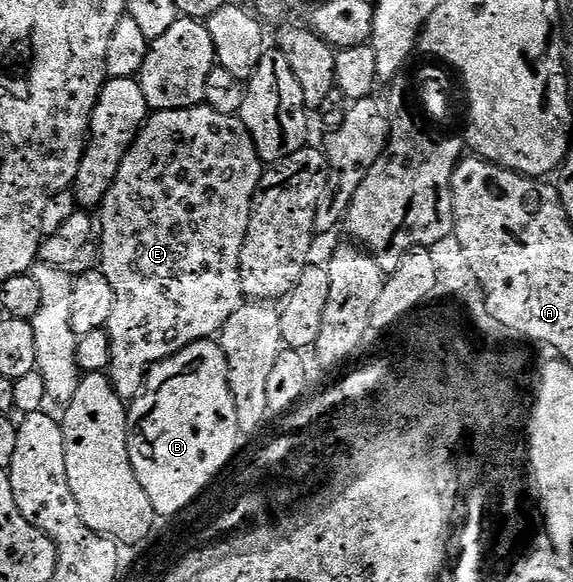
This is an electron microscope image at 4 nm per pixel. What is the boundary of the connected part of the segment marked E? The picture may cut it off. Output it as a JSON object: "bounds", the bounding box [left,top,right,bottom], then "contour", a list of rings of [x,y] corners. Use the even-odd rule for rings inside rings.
{"bounds":[99,103,263,403],"contour":[[[204,103],[192,105],[190,109],[158,109],[142,125],[133,146],[127,151],[119,169],[119,175],[113,180],[109,194],[99,207],[99,241],[101,237],[101,273],[111,283],[111,291],[115,291],[115,311],[111,311],[108,323],[109,338],[111,339],[111,359],[107,376],[112,381],[115,391],[122,401],[132,403],[145,387],[145,379],[150,369],[168,357],[175,356],[196,341],[207,341],[216,338],[221,328],[239,311],[243,303],[241,291],[241,252],[245,236],[249,230],[249,217],[253,214],[253,199],[257,188],[261,185],[263,162],[257,154],[255,143],[241,122],[240,116],[223,115]]]}

